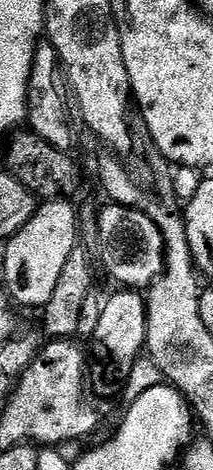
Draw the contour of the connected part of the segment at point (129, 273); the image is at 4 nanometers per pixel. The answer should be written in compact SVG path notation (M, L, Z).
M112 201L106 202L106 207L102 206L97 213L97 247L99 252L101 251L101 263L105 266L105 271L111 278L125 289L148 289L154 281L157 280L165 270L165 246L163 245L163 239L161 237L161 230L155 225L155 221L144 210L136 207L121 207L118 203Z

